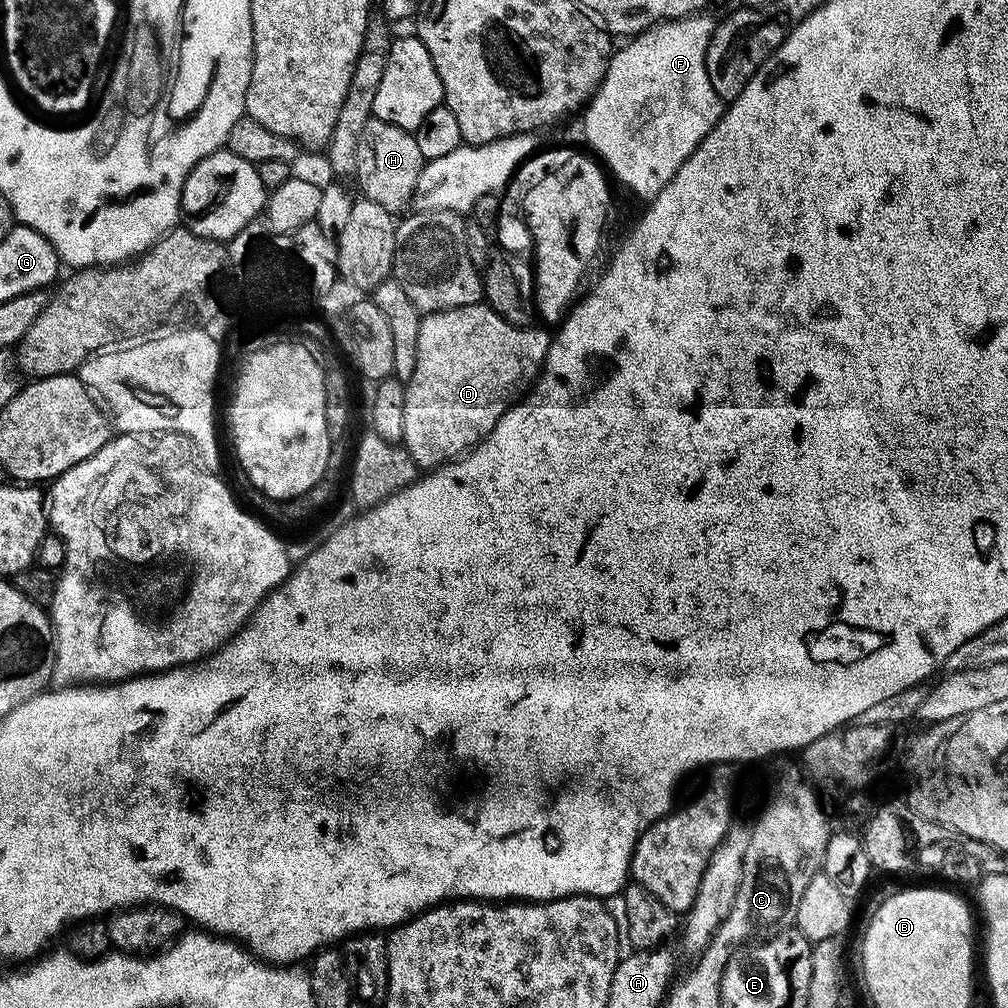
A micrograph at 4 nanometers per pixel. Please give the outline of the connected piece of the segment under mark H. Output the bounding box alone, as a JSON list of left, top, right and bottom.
[354,119,425,214]

